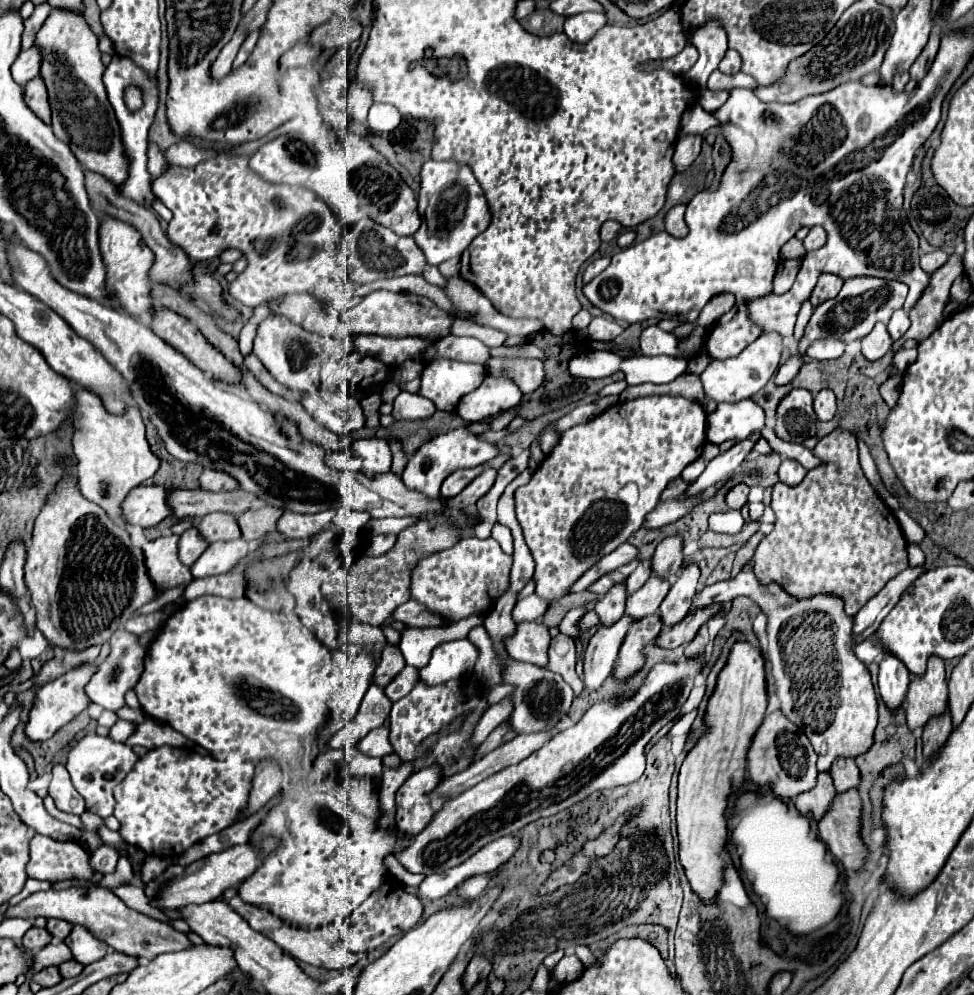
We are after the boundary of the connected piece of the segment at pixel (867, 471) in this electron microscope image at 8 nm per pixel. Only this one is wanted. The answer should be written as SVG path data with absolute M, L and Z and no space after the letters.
M857 439L858 449L859 449L859 460L862 470L866 478L869 480L870 484L877 492L877 494L883 499L883 501L888 505L888 507L896 512L899 508L899 502L884 486L879 473L877 471L877 467L870 455L870 451L868 446L860 439Z

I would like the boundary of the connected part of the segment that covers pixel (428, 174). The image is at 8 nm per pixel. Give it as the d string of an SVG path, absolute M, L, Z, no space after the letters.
M426 161L422 165L418 213L422 225L414 233L414 241L424 251L430 265L460 257L470 241L480 235L490 223L488 203L476 177L472 175L470 167L458 165L454 161Z

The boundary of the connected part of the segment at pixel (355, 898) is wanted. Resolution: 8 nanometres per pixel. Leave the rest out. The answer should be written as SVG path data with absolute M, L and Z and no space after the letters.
M334 775L312 787L296 787L258 827L258 835L276 835L282 837L282 843L276 853L268 855L256 873L246 879L240 887L240 897L302 927L320 927L334 917L348 917L376 887L380 887L382 877L386 875L382 861L388 853L396 853L398 847L398 835L376 829L378 815L380 805L374 785L364 777L346 777L344 783L338 783L338 777Z

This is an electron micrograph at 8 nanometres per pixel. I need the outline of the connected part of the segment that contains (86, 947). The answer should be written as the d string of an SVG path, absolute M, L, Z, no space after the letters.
M74 927L72 933L68 935L68 939L64 939L64 943L70 947L74 959L82 965L88 965L92 961L98 961L106 955L108 945L102 943L100 939L96 939L88 929L84 927Z

